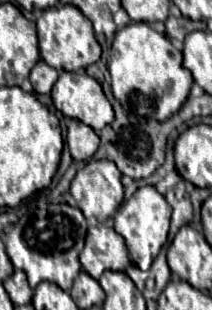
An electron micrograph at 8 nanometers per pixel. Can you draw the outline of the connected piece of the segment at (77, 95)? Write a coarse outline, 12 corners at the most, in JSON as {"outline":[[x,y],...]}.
{"outline":[[62,71],[54,107],[94,131],[114,121],[100,83]]}

